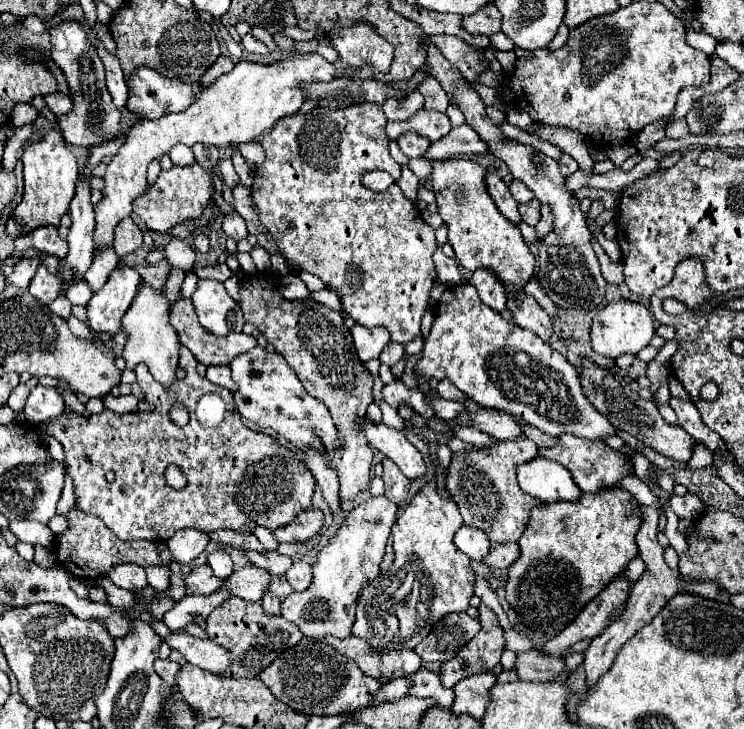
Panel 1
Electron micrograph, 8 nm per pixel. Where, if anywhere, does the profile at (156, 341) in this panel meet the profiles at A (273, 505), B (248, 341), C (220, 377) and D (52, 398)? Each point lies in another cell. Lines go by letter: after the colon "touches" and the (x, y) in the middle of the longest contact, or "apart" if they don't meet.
A: touches (154, 377)
B: touches (172, 327)
C: apart
D: apart

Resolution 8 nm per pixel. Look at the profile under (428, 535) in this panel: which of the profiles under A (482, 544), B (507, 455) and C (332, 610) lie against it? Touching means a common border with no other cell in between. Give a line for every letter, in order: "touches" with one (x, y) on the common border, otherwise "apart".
A: touches (459, 548)
B: touches (458, 510)
C: touches (358, 601)

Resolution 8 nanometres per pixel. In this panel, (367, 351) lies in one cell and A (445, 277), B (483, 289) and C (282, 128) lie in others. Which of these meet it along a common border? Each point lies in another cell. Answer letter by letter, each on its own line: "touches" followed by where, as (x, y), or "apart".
A: apart
B: apart
C: touches (376, 326)

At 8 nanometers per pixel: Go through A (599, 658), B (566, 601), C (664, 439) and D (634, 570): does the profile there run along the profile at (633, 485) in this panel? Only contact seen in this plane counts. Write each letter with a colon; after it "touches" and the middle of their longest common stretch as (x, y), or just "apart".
A: touches (651, 507)
B: touches (630, 494)
C: apart
D: apart

